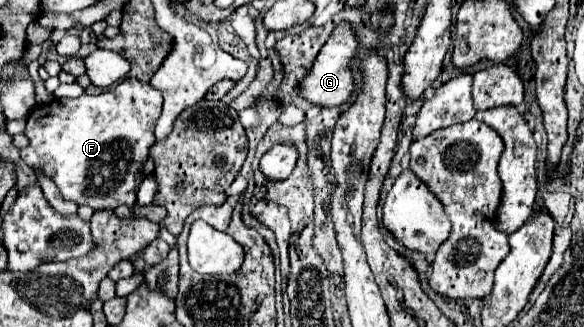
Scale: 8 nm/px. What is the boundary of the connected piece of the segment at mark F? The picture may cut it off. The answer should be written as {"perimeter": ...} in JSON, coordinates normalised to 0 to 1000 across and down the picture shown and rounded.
{"perimeter":[[[216,239],[168,294],[140,287],[127,306],[92,306],[82,324],[62,324],[48,355],[45,416],[51,422],[51,446],[38,459],[38,489],[51,514],[72,508],[79,538],[103,575],[103,593],[130,624],[151,624],[161,642],[195,642],[205,624],[233,624],[233,575],[243,557],[243,508],[253,459],[267,434],[264,385],[274,343],[277,287],[229,239]]]}

